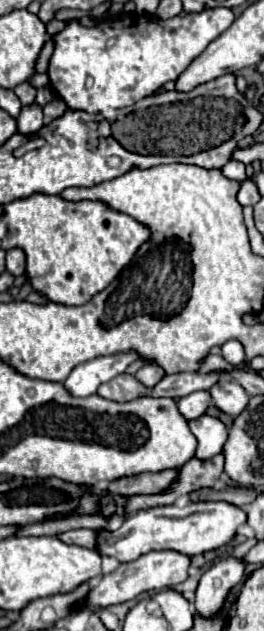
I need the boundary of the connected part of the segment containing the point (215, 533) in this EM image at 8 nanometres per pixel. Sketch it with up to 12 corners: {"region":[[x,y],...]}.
{"region":[[223,501],[151,507],[97,551],[121,563],[171,549],[191,557],[227,545],[247,515]]}

